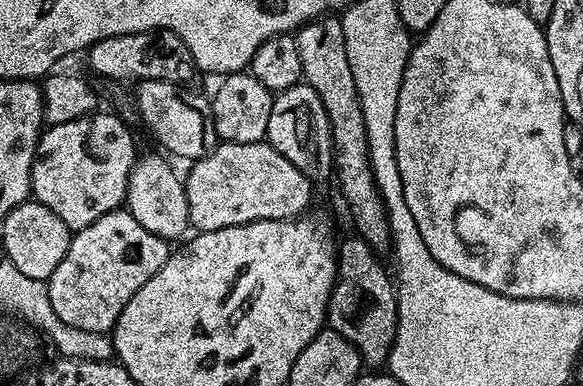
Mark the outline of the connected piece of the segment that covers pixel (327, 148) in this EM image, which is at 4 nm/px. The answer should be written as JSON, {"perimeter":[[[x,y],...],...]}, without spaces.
{"perimeter":[[[298,83],[274,96],[271,119],[267,119],[267,144],[287,159],[296,161],[299,171],[306,173],[310,181],[320,183],[328,173],[330,176],[333,132],[327,119],[327,107],[323,107],[323,99],[319,99],[315,87]]]}

